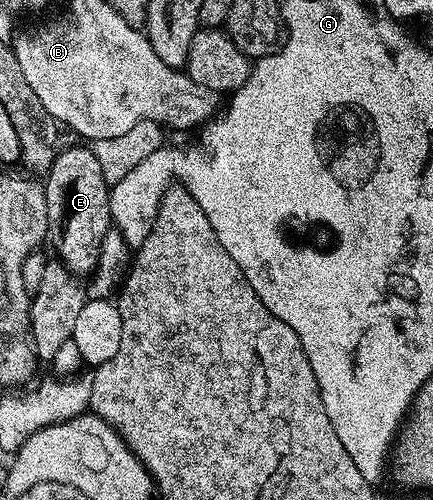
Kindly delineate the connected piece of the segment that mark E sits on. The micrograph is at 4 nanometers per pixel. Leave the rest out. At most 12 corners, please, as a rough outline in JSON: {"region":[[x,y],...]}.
{"region":[[87,145],[61,149],[42,182],[68,273],[91,275],[113,229]]}

